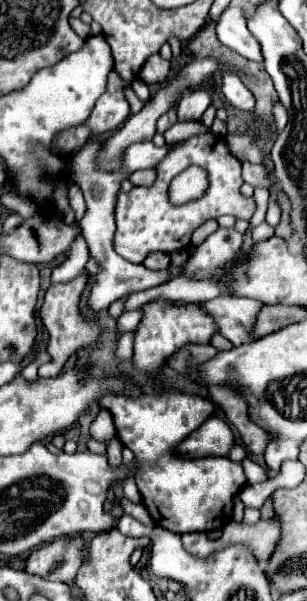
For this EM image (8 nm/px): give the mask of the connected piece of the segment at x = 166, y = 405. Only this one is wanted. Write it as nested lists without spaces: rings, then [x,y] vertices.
[[[159,393],[159,395],[139,395],[139,397],[131,397],[131,395],[105,395],[99,405],[103,409],[107,409],[113,415],[115,421],[115,429],[117,429],[117,437],[119,441],[129,447],[135,453],[135,459],[139,463],[137,467],[137,487],[141,491],[143,497],[143,505],[147,507],[149,515],[153,517],[153,521],[163,527],[169,529],[173,533],[191,533],[191,531],[213,531],[213,529],[223,529],[229,521],[231,521],[231,513],[233,513],[233,495],[243,489],[245,485],[245,475],[243,475],[243,467],[239,463],[233,463],[229,457],[197,457],[197,459],[181,459],[175,455],[175,447],[191,435],[193,429],[197,429],[201,423],[205,423],[205,419],[209,419],[211,415],[215,415],[217,405],[211,399],[203,399],[199,395],[191,395],[191,393]]]

